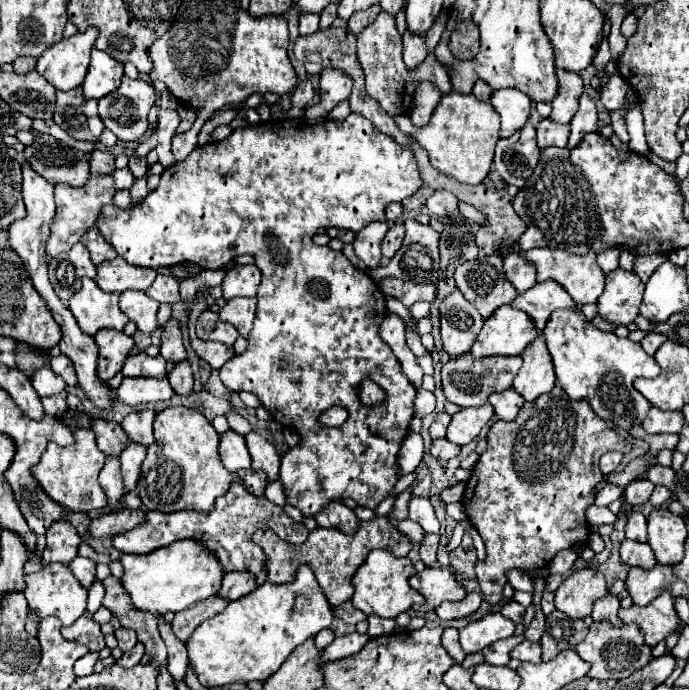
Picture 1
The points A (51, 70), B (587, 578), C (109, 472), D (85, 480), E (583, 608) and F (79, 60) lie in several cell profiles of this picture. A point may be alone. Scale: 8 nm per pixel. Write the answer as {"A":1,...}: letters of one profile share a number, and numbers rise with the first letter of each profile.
{"A":1,"B":2,"C":3,"D":4,"E":2,"F":1}

